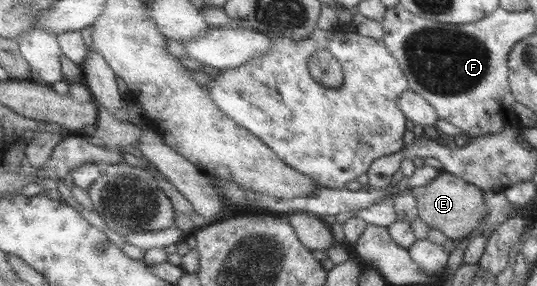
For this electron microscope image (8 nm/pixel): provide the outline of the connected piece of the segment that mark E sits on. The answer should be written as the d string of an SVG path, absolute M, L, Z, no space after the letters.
M445 171L428 186L413 188L413 193L418 197L421 218L431 228L443 230L451 239L470 236L489 215L485 190L452 172Z

